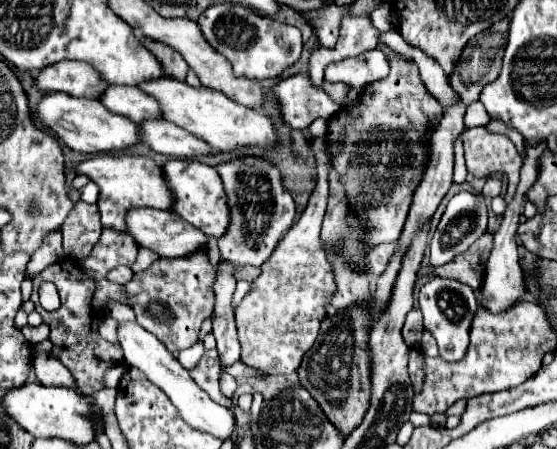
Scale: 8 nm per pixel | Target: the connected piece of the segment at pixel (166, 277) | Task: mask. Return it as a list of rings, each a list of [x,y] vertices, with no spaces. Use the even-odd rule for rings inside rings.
[[[199,250],[199,254],[191,254],[191,258],[159,258],[125,284],[137,322],[155,334],[169,352],[193,346],[199,340],[201,324],[213,316],[215,270],[219,270],[219,264],[213,266],[209,254]]]

